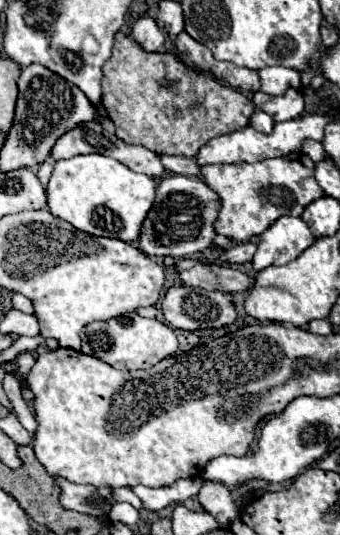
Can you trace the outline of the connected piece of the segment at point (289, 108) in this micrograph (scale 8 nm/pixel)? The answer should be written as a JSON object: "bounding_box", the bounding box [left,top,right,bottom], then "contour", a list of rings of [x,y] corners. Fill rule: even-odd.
{"bounding_box":[254,88,304,122],"contour":[[[296,88],[286,90],[286,94],[282,94],[282,96],[270,96],[270,94],[264,94],[258,90],[258,92],[254,92],[254,104],[258,110],[264,110],[266,114],[270,114],[276,122],[286,122],[286,120],[294,120],[302,114],[304,96]]]}

